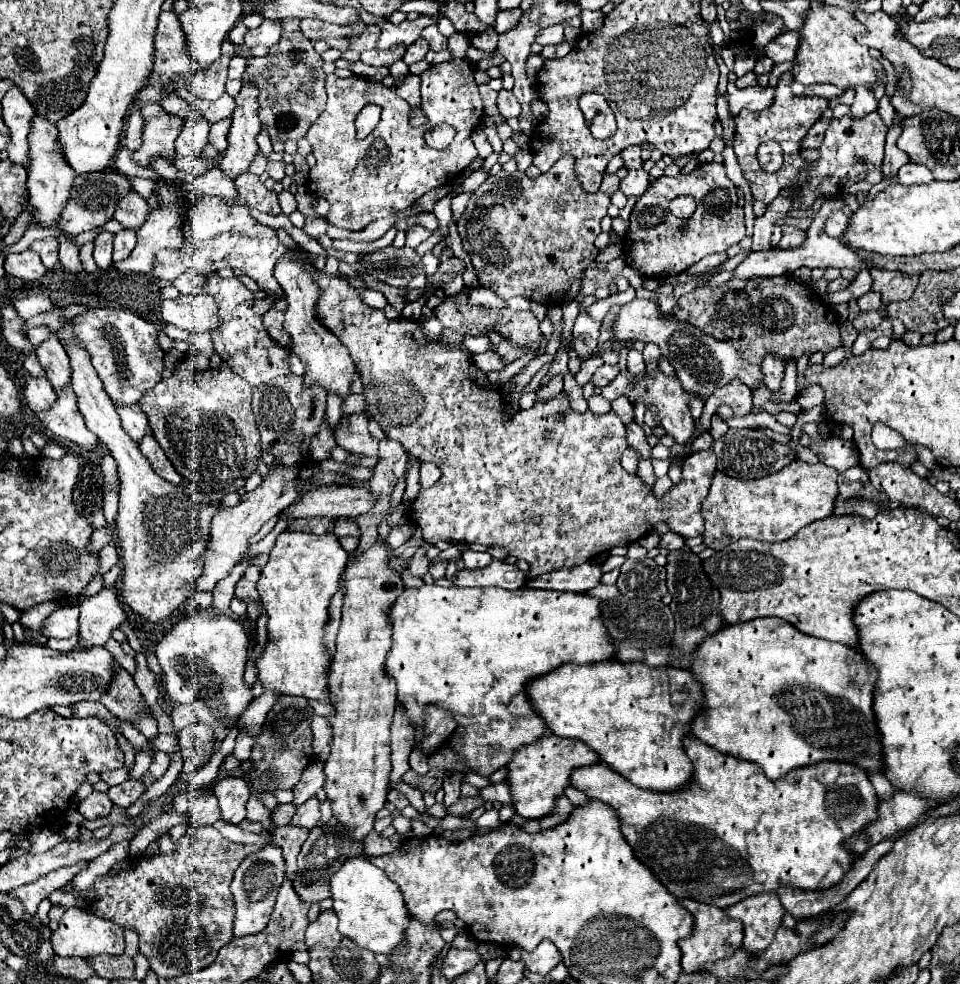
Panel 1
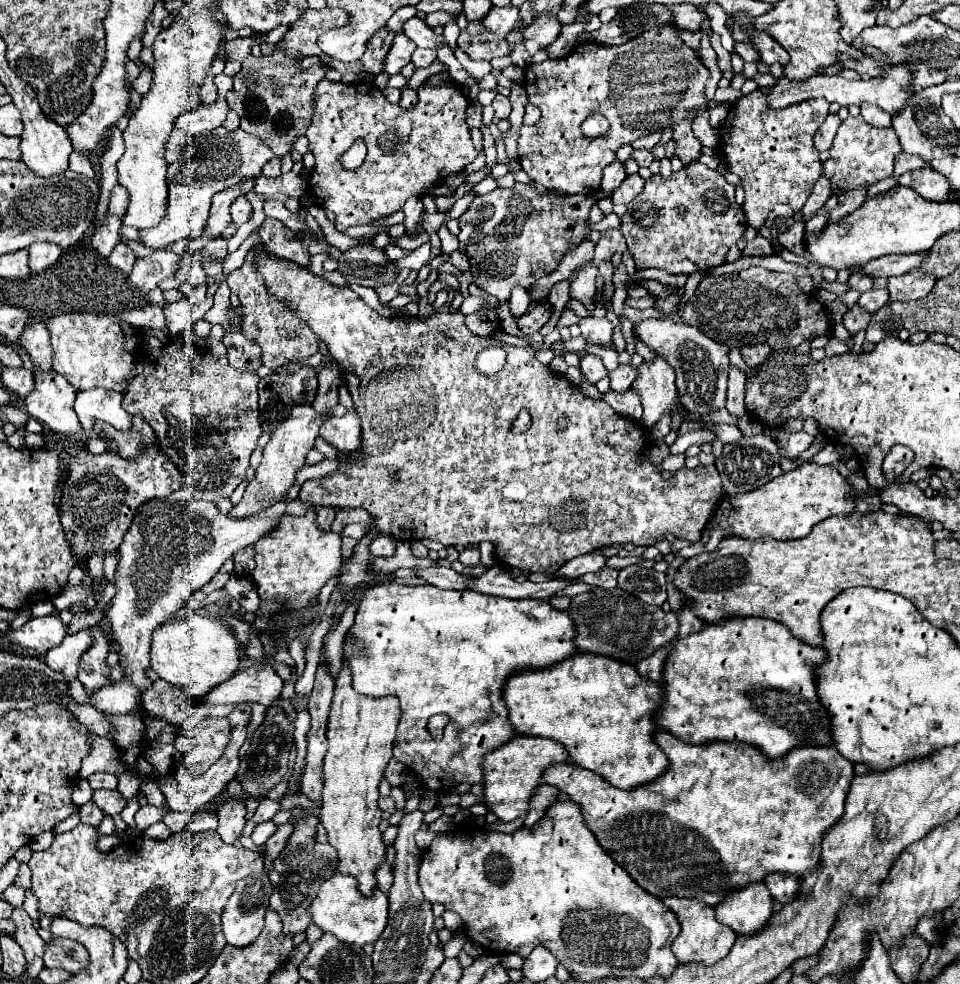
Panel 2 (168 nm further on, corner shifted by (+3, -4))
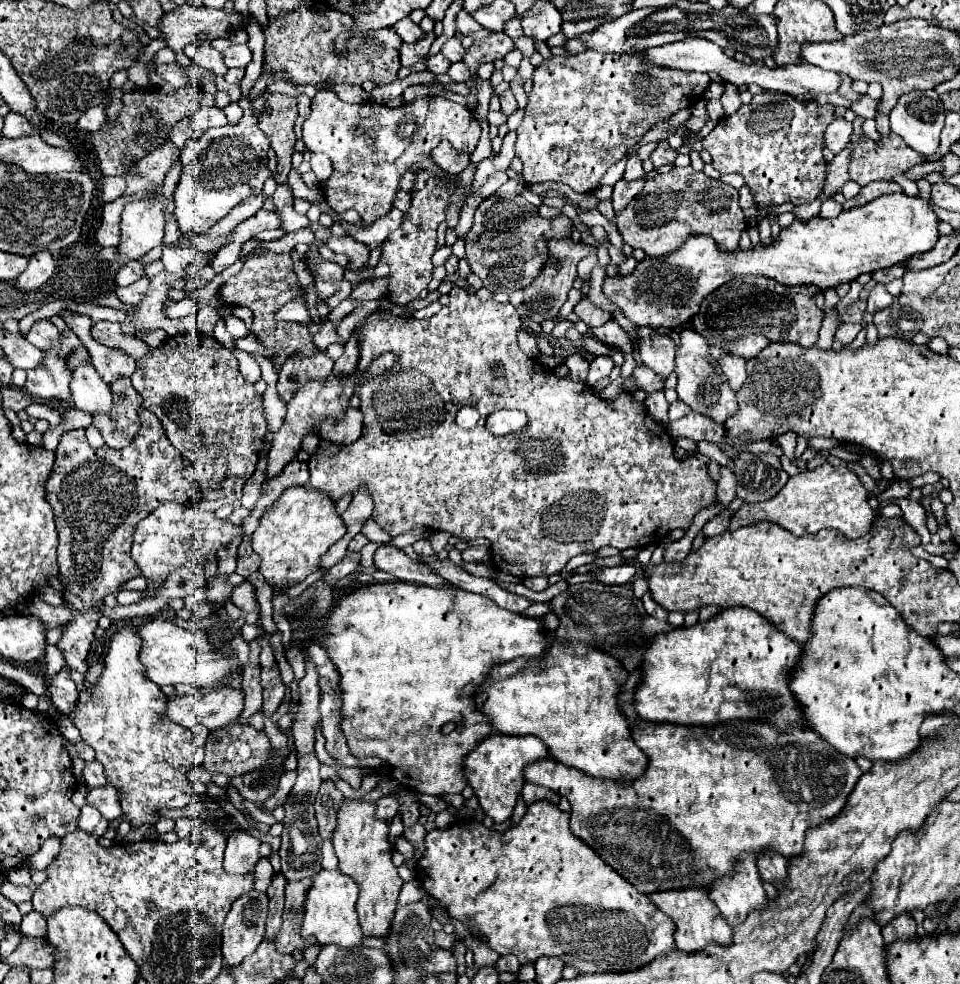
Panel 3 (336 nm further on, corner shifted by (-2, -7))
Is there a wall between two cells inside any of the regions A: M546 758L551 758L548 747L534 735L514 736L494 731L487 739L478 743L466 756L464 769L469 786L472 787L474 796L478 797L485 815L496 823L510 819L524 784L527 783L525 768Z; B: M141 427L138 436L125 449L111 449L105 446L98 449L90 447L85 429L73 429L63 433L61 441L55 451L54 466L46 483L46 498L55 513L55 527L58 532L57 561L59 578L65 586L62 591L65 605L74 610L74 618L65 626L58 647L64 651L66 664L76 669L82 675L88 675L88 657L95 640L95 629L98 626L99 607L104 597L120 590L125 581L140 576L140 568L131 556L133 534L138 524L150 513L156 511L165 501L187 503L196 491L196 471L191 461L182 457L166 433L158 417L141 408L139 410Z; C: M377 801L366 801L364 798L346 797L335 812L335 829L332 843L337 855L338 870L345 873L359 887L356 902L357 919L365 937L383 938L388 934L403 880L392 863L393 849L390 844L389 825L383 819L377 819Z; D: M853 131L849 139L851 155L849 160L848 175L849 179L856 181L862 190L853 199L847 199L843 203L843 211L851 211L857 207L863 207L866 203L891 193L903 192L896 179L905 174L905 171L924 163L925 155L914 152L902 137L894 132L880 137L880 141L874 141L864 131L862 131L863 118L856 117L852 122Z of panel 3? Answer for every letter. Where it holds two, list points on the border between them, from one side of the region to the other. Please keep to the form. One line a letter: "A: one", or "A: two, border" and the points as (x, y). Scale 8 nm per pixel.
A: one
B: one
C: one
D: two, border (895, 180), (873, 180), (861, 186)

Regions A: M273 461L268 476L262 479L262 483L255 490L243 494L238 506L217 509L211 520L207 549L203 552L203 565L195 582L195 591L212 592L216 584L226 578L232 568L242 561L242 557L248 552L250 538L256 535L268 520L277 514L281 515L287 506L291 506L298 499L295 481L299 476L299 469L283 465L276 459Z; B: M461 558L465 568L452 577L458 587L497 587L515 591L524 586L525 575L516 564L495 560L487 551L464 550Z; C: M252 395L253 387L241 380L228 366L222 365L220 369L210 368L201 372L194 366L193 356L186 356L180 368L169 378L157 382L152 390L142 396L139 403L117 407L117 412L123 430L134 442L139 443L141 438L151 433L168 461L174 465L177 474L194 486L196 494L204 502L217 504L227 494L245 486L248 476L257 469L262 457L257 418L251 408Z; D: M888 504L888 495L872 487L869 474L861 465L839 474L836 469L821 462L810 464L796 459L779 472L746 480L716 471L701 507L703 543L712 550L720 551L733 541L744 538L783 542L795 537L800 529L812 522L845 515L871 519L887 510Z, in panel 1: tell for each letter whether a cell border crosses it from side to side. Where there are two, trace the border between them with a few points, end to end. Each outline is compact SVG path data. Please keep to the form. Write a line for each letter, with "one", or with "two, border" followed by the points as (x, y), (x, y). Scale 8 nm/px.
A: one
B: two, border (493, 559), (482, 567), (465, 568)
C: two, border (139, 403), (147, 416), (150, 432)
D: two, border (839, 474), (836, 478), (837, 493), (833, 501), (831, 516)

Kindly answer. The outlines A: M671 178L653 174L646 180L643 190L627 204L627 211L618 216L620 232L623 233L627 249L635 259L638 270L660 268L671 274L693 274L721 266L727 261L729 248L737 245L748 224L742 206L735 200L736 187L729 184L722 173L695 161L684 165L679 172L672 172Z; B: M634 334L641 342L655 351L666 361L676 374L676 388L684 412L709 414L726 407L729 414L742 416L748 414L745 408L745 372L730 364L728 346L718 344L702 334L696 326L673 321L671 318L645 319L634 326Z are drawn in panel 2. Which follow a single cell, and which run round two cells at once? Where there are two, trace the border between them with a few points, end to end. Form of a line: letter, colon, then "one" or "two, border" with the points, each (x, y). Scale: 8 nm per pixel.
A: one
B: two, border (730, 364), (726, 370), (726, 406)

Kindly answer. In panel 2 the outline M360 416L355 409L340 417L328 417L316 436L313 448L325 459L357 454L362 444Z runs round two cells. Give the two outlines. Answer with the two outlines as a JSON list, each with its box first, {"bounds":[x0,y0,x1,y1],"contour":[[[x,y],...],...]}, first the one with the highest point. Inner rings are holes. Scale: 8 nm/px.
[{"bounds":[318,409,362,456],"contour":[[[355,409],[340,417],[328,417],[318,436],[329,442],[341,456],[357,454],[362,444],[360,416]]]},{"bounds":[313,436,340,459],"contour":[[[316,436],[313,448],[315,448],[317,452],[321,452],[321,454],[325,456],[325,459],[336,459],[340,456],[338,450],[329,444],[329,442],[325,441],[321,436]]]}]

